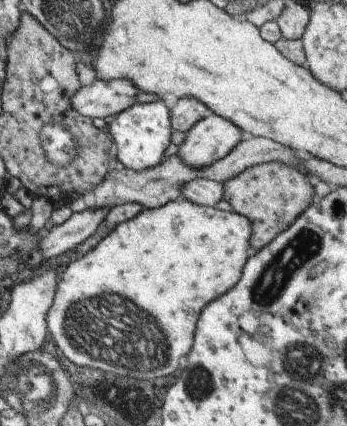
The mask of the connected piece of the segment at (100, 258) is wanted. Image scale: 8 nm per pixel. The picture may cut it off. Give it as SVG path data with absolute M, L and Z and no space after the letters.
M185 198L170 200L159 208L143 210L133 220L127 220L127 222L122 222L119 226L115 226L115 230L109 236L105 236L99 244L96 244L93 250L83 254L83 256L73 260L73 262L69 262L69 266L65 268L61 280L58 279L53 304L46 316L47 328L51 332L53 342L57 344L60 353L65 355L71 362L79 366L103 370L103 372L113 372L113 374L119 376L135 374L132 377L137 378L139 376L139 379L143 379L143 376L151 376L151 374L163 376L163 374L175 372L179 368L179 358L189 354L191 348L193 348L193 337L195 336L195 329L197 322L199 322L201 310L209 302L213 302L215 298L219 298L225 292L229 292L241 280L243 268L245 268L245 264L249 260L251 232L253 230L251 230L249 218L245 218L245 216L233 211L221 211L214 207L199 206L199 204L193 204L193 202L189 202Z

